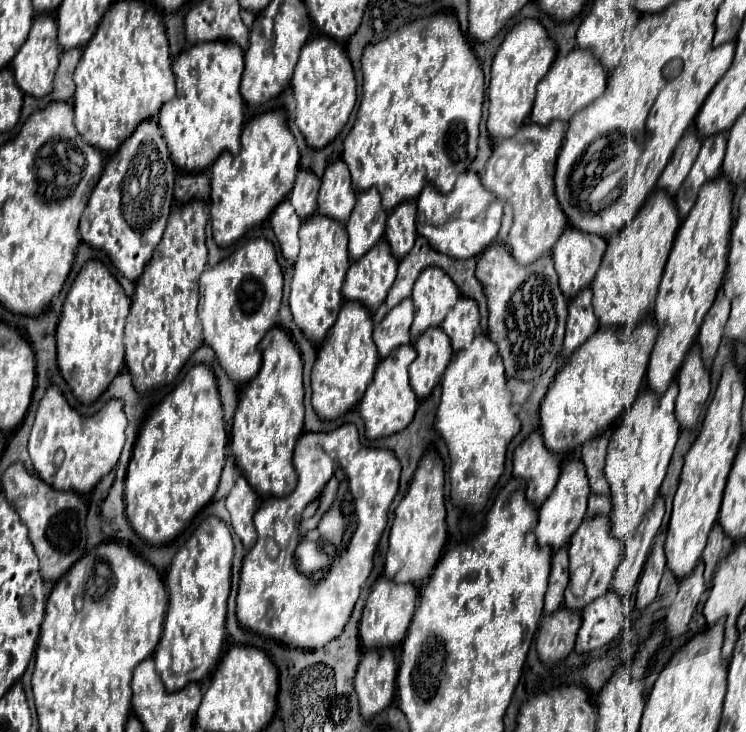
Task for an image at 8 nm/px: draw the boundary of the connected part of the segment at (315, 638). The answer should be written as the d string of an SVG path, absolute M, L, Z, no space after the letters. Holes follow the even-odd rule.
M345 424L329 434L305 432L295 446L293 464L299 478L293 494L285 498L267 498L255 514L259 538L241 566L237 620L245 630L275 638L293 648L315 650L337 638L349 622L355 602L361 596L361 588L373 570L373 554L387 526L389 506L399 490L401 464L391 450L363 446L355 424ZM334 474L343 474L347 478L357 514L357 528L345 554L329 566L321 580L313 580L301 574L295 564L295 548L299 544L297 528L303 508L323 492ZM267 538L279 546L277 558L271 558L265 550Z

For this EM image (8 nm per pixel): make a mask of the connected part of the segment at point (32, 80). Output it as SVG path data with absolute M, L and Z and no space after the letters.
M49 14L35 16L35 22L31 26L27 42L21 46L21 50L17 52L17 56L11 62L13 74L15 74L15 80L17 80L19 88L27 96L35 96L35 98L47 96L53 90L53 80L55 80L57 66L59 66L59 56L61 56L61 46L57 42L57 24L55 24L55 18L49 16Z

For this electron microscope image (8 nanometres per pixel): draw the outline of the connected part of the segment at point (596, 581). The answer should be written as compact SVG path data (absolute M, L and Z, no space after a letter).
M597 516L597 518L585 518L583 524L579 526L579 530L573 534L571 542L569 542L569 570L571 574L583 566L583 564L591 564L593 566L593 574L589 578L589 584L585 588L585 594L583 598L577 598L573 592L571 592L571 584L567 586L567 592L565 592L565 608L573 610L573 612L581 612L585 606L589 606L595 598L603 596L607 590L609 590L609 584L611 584L611 578L617 570L621 562L621 550L619 550L619 544L617 544L617 538L613 538L609 534L609 518L607 516Z

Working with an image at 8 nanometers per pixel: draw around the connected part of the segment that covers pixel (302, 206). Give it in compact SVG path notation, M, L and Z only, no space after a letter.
M299 170L289 200L291 200L297 216L301 216L303 220L309 218L309 216L313 216L317 212L319 186L321 186L321 180L313 172Z

